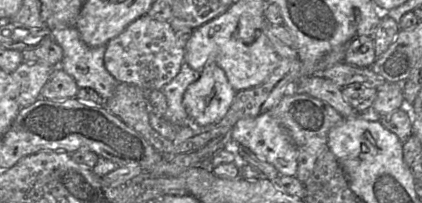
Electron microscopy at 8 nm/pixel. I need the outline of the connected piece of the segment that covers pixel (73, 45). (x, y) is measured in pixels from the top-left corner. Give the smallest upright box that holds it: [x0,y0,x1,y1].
[51,27,119,100]

